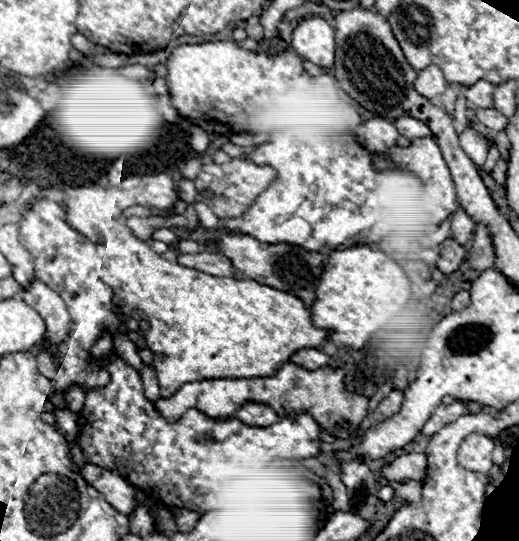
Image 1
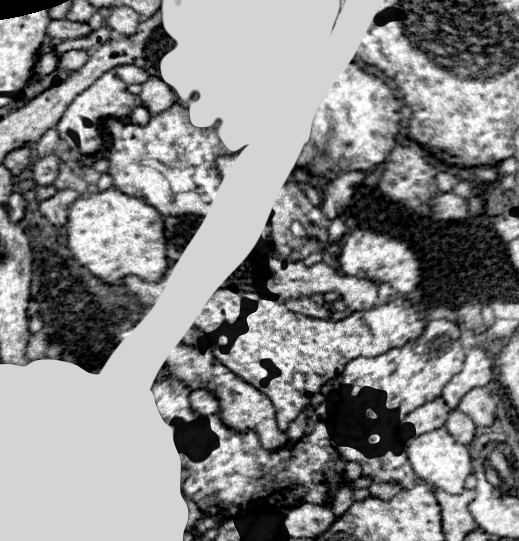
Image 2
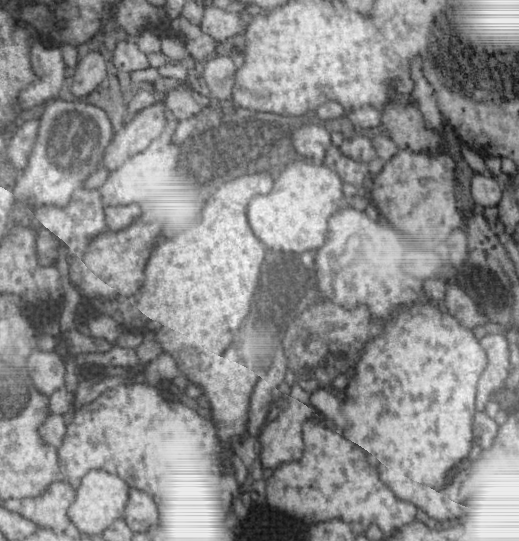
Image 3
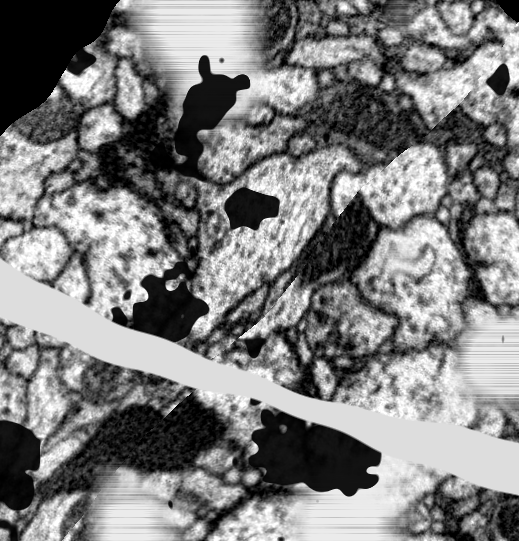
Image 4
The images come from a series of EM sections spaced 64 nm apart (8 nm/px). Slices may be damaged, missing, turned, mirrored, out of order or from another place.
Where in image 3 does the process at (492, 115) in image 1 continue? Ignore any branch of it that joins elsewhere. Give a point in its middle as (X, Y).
(510, 214)

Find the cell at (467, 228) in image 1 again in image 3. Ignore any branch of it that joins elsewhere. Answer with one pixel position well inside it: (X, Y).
(386, 149)

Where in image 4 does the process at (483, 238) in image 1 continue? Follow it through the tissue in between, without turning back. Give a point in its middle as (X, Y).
(516, 165)

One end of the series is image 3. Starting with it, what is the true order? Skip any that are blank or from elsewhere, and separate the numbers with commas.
3, 4, 2, 1

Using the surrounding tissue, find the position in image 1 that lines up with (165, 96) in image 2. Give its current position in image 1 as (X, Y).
(364, 132)

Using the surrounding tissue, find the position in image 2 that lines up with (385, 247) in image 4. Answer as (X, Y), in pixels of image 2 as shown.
(172, 199)

